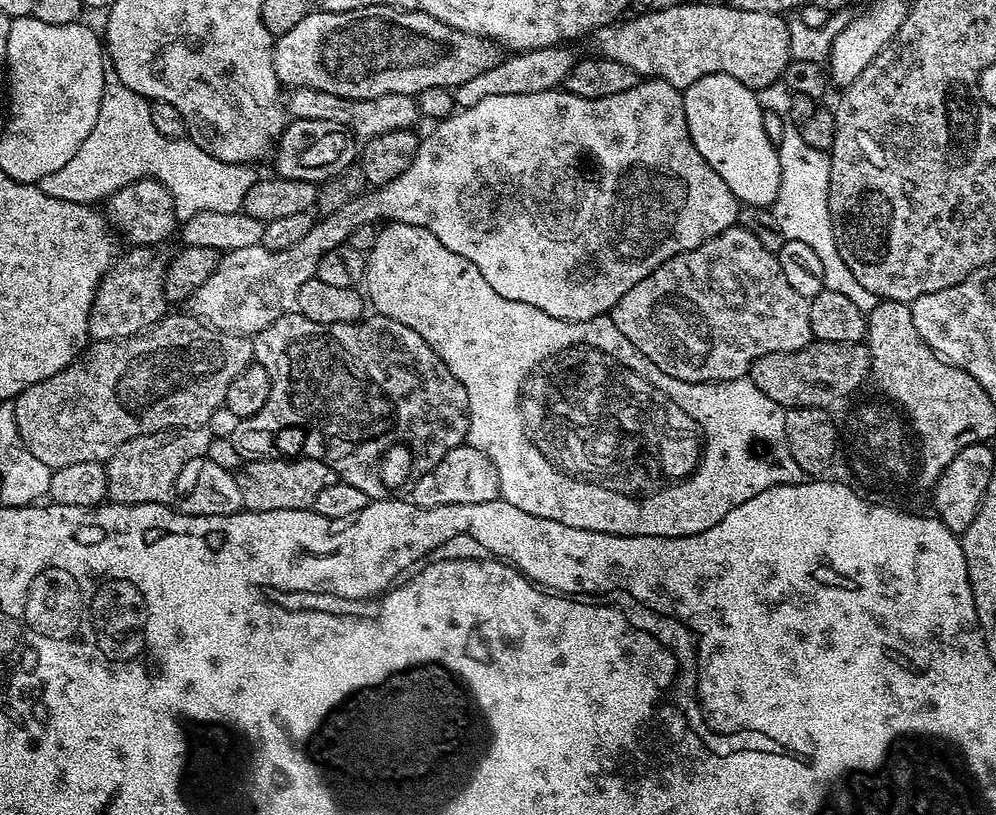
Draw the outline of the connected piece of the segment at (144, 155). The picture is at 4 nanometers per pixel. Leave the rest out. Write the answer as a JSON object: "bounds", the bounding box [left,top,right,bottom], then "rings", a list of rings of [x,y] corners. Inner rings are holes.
{"bounds":[38,62,257,222],"rings":[[[108,62],[104,65],[102,106],[98,110],[94,130],[86,134],[86,142],[78,146],[78,154],[74,154],[74,158],[70,158],[62,170],[46,174],[38,186],[50,194],[50,198],[95,205],[107,201],[108,197],[130,186],[135,180],[157,180],[166,186],[166,190],[170,190],[177,221],[183,222],[194,218],[194,214],[202,214],[202,210],[241,211],[250,186],[257,182],[256,171],[250,164],[222,162],[214,158],[214,154],[206,154],[206,150],[199,148],[190,138],[162,138],[150,119],[150,101],[130,90],[130,86],[118,78],[118,70],[114,70],[111,62]]]}

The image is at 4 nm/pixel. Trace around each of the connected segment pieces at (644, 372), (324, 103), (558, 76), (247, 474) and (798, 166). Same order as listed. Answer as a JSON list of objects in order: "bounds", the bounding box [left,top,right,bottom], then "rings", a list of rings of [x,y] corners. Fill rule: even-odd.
[{"bounds":[363,222,806,536],"rings":[[[395,222],[385,223],[383,227],[379,229],[374,246],[366,254],[363,287],[368,288],[367,299],[370,301],[371,307],[372,304],[376,307],[373,309],[379,315],[394,318],[394,322],[402,322],[402,326],[410,326],[410,330],[414,330],[414,334],[418,334],[424,339],[430,346],[430,350],[434,350],[434,354],[438,354],[438,358],[442,358],[442,362],[446,362],[450,374],[454,374],[454,378],[458,378],[458,382],[462,382],[468,399],[468,438],[466,442],[474,450],[482,450],[482,454],[486,454],[486,458],[490,458],[490,462],[494,464],[494,470],[498,472],[499,499],[510,502],[510,506],[518,506],[518,510],[526,510],[526,514],[534,514],[538,518],[550,518],[552,522],[562,522],[562,526],[570,526],[578,530],[594,530],[615,536],[689,536],[698,534],[702,530],[710,530],[710,526],[722,522],[722,518],[726,518],[726,514],[730,514],[730,510],[734,510],[734,506],[742,506],[742,502],[746,502],[746,498],[754,498],[754,494],[762,494],[762,490],[770,490],[774,486],[783,484],[798,484],[805,479],[806,474],[800,469],[798,462],[794,462],[786,442],[786,409],[778,402],[774,402],[774,398],[766,398],[766,394],[762,394],[762,390],[758,390],[758,386],[754,386],[754,382],[748,376],[740,376],[737,380],[717,380],[715,384],[695,384],[674,378],[658,366],[654,366],[654,362],[650,362],[650,358],[646,358],[646,354],[642,354],[642,350],[638,350],[634,346],[634,342],[630,342],[630,338],[626,338],[626,334],[622,334],[622,330],[618,330],[618,326],[614,326],[611,315],[595,316],[592,320],[563,320],[554,318],[534,306],[526,306],[526,302],[514,302],[510,298],[502,298],[502,294],[496,293],[490,287],[490,282],[486,282],[486,278],[482,278],[482,274],[478,274],[478,266],[474,266],[474,262],[462,258],[462,254],[454,254],[454,250],[446,250],[446,246],[442,246],[442,242],[438,242],[438,238],[434,238],[434,234],[430,234],[430,230],[426,230],[422,226]]]},{"bounds":[286,87,421,140],"rings":[[[310,87],[293,89],[287,97],[286,108],[293,119],[304,121],[336,122],[351,135],[365,140],[378,134],[390,134],[392,130],[412,130],[421,119],[413,97],[406,94],[382,94],[382,98],[342,98],[341,95],[327,94],[326,91]]]},{"bounds":[454,47,578,109],"rings":[[[571,47],[535,48],[529,52],[512,52],[505,55],[500,63],[490,66],[490,70],[482,70],[482,74],[470,78],[470,82],[462,82],[458,85],[454,90],[457,109],[478,106],[478,102],[482,102],[485,98],[494,98],[496,94],[542,94],[559,89],[563,85],[566,74],[570,74],[570,70],[578,59],[577,53],[572,53],[568,48]]]},{"bounds":[236,458,338,512],"rings":[[[252,458],[241,463],[236,477],[238,487],[242,489],[244,507],[250,512],[311,509],[314,498],[318,498],[318,493],[338,480],[335,470],[326,462],[303,458],[278,460]]]},{"bounds":[770,126,878,314],"rings":[[[795,126],[785,127],[784,135],[778,141],[778,151],[780,185],[776,200],[770,205],[770,211],[781,234],[785,240],[806,242],[806,246],[810,246],[810,250],[818,254],[818,259],[822,262],[825,288],[838,294],[846,294],[846,298],[850,298],[850,302],[854,302],[854,306],[858,306],[858,310],[862,310],[865,314],[872,312],[878,303],[878,297],[870,290],[866,290],[866,286],[862,286],[862,282],[858,282],[854,274],[850,274],[850,266],[842,262],[842,254],[834,238],[832,215],[828,209],[831,155],[827,151],[807,145],[799,127]]]}]

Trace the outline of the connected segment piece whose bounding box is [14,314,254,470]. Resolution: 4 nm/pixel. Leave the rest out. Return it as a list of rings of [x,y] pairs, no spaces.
[[[191,314],[172,315],[165,315],[164,319],[159,320],[155,326],[147,328],[145,332],[140,332],[136,336],[127,336],[121,340],[92,340],[73,364],[42,382],[34,382],[34,386],[22,390],[22,394],[15,397],[14,418],[18,418],[18,434],[22,434],[22,442],[26,450],[30,450],[30,454],[34,454],[38,462],[46,462],[46,466],[53,470],[78,462],[107,462],[114,454],[114,450],[118,450],[122,442],[130,442],[130,438],[138,438],[142,434],[154,434],[167,428],[199,428],[207,425],[208,419],[216,411],[224,408],[226,390],[230,390],[230,382],[234,382],[234,378],[238,378],[238,374],[242,374],[242,370],[246,370],[246,366],[253,363],[251,339],[247,336],[236,336],[232,332],[217,332]]]

